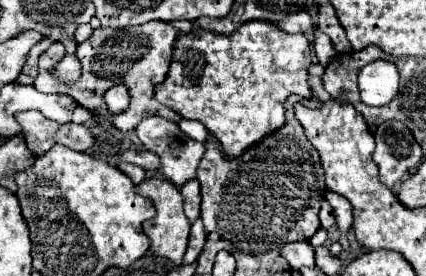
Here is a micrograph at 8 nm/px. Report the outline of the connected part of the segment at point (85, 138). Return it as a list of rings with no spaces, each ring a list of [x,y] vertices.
[[[36,110],[18,112],[18,124],[22,126],[22,138],[26,146],[36,156],[46,154],[54,144],[64,144],[78,152],[86,152],[94,146],[92,130],[84,124],[56,124]]]

